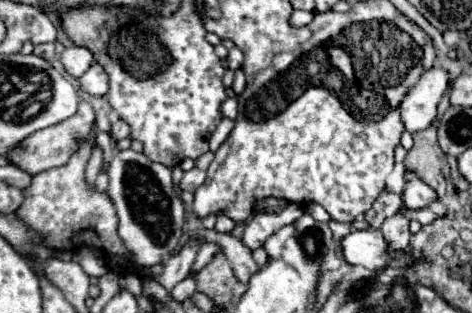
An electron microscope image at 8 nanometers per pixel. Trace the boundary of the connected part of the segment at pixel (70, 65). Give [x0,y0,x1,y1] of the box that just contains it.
[60,45,94,77]

